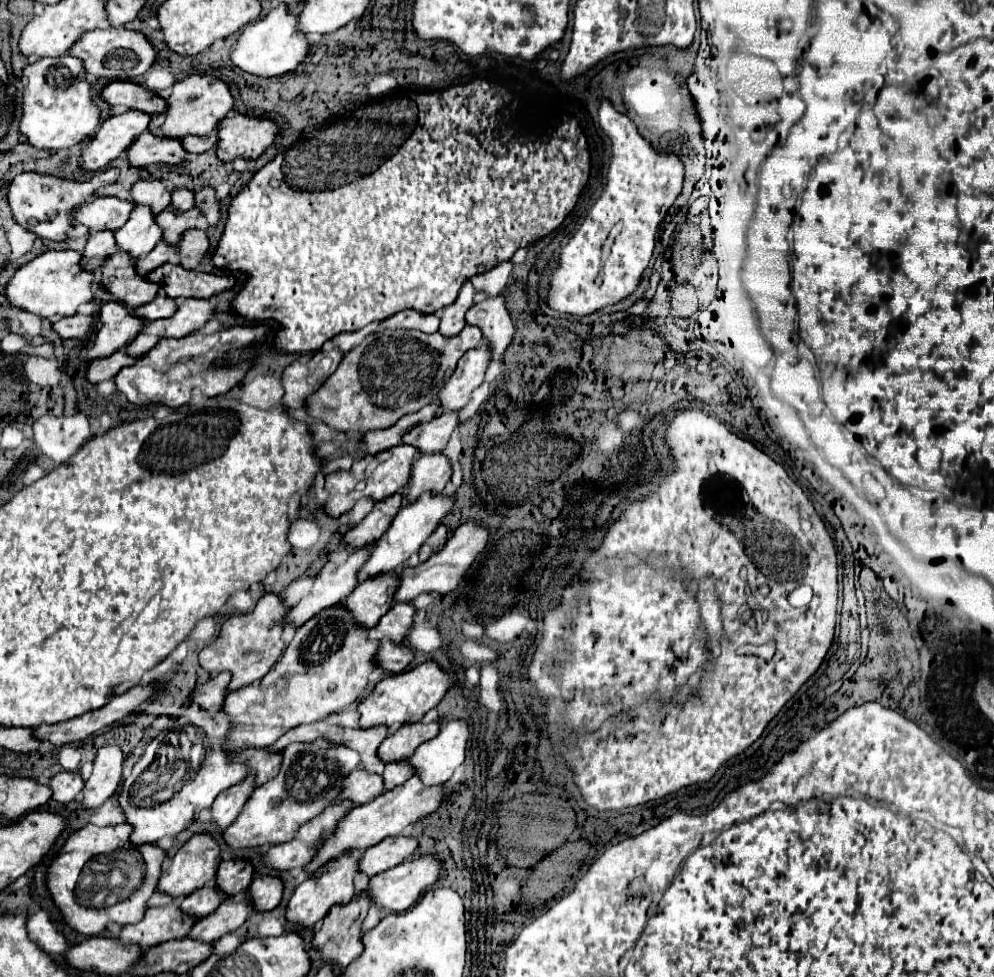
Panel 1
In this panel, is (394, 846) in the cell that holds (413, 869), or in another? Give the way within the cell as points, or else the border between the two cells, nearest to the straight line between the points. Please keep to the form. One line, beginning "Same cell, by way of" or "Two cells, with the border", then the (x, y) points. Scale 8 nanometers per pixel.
Two cells, with the border (371, 878), (375, 875), (380, 875), (383, 871), (388, 871), (390, 868), (396, 867), (398, 864), (404, 863), (406, 860), (412, 858)

